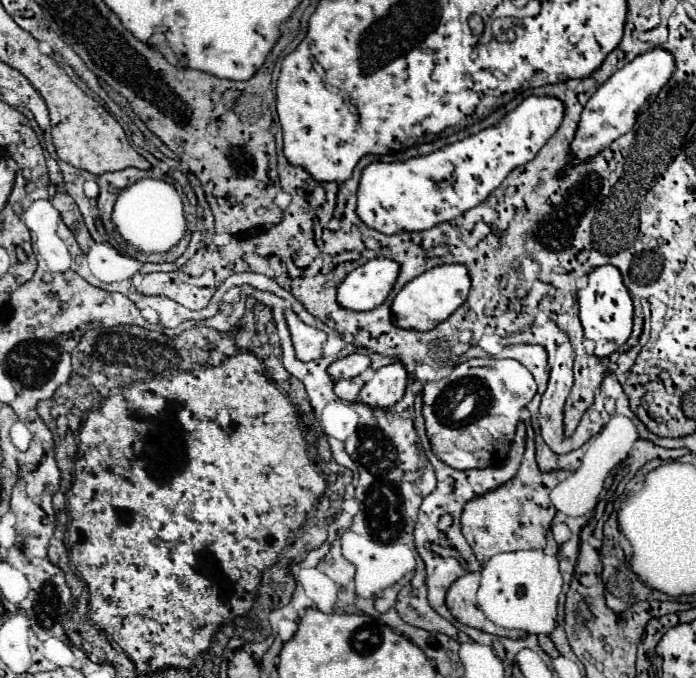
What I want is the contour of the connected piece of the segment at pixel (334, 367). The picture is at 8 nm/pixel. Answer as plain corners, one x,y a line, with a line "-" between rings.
350,354
346,358
334,360
328,366
328,374
336,382
336,380
342,380
342,378
354,378
354,376
362,374
368,366
370,366
368,356
364,356
364,354

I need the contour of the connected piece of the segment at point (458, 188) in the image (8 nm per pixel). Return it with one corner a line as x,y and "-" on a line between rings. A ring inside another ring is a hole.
528,96
498,126
466,140
444,146
428,156
410,158
404,164
370,164
360,182
360,218
384,234
422,232
454,220
482,204
516,166
532,160
558,130
562,114
564,106
560,100

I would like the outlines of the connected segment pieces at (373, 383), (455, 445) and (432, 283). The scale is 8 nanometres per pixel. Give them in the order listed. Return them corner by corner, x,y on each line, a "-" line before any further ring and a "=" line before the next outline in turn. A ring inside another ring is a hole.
400,362
384,366
374,372
372,380
360,390
360,402
370,408
388,408
396,404
406,390
408,374
=
474,358
458,364
442,380
424,384
424,420
434,454
456,470
500,466
510,450
520,412
534,394
532,374
510,358
-
466,402
470,410
464,410
=
446,264
446,266
436,266
412,282
408,282
394,298
392,302
392,314
396,318
396,326
404,330
418,330
426,332
436,328
440,322
444,322
456,308
464,304
468,298
470,290
470,278
464,266
458,264

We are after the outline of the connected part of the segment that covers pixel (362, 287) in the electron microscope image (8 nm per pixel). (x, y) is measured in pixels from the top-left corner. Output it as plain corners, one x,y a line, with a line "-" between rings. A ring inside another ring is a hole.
374,258
350,272
338,286
338,304
344,310
366,312
378,308
390,294
398,276
398,264
386,258

